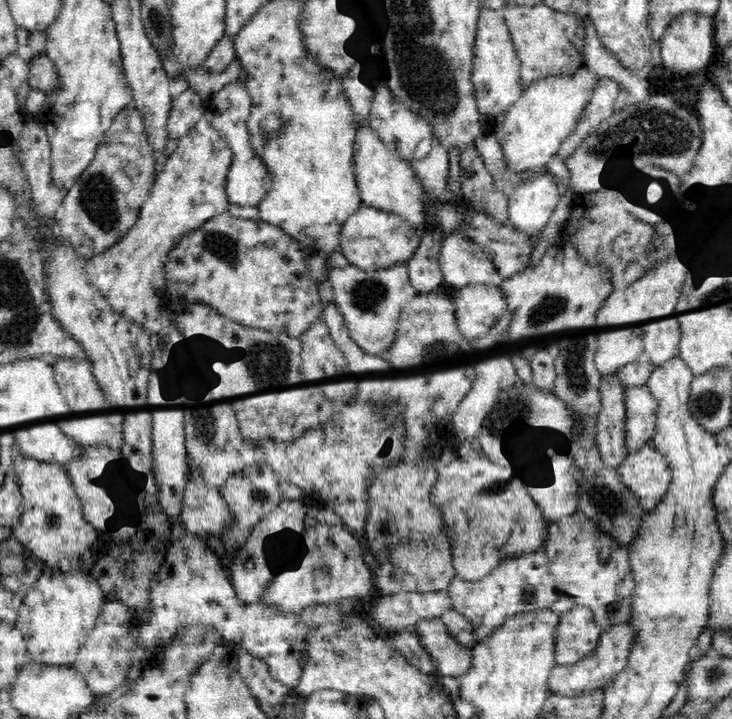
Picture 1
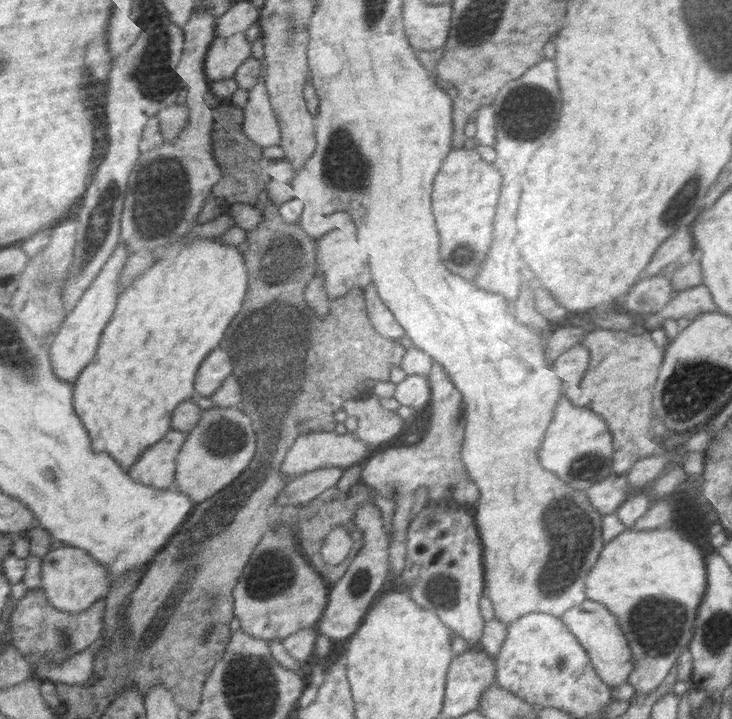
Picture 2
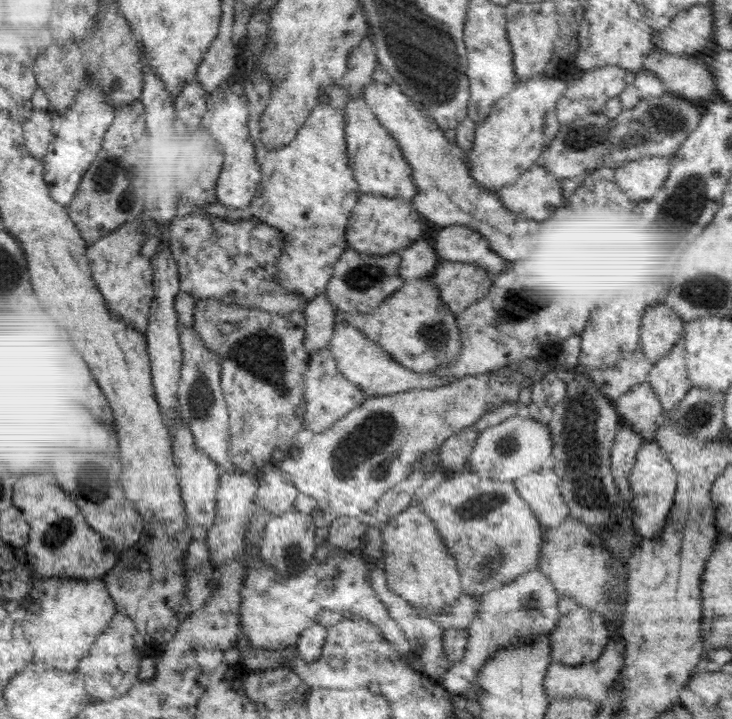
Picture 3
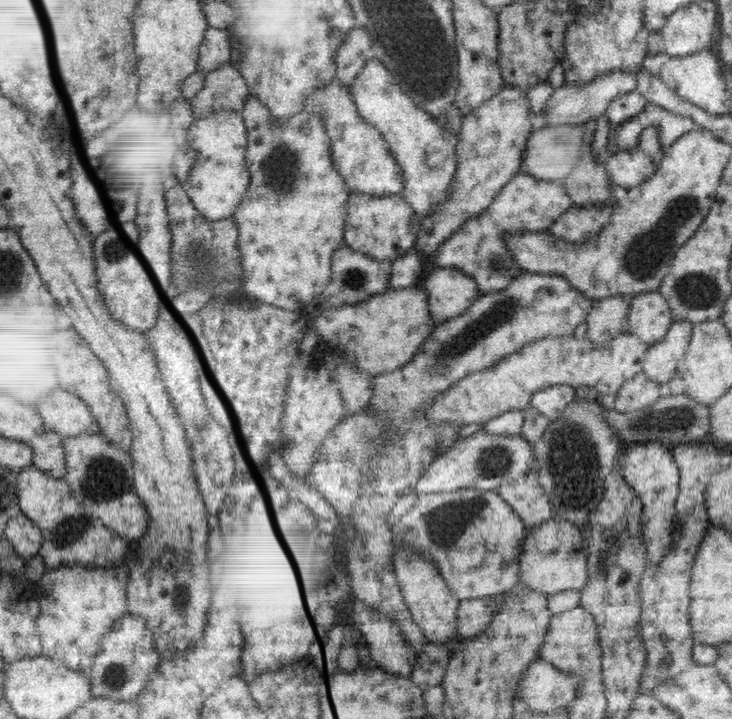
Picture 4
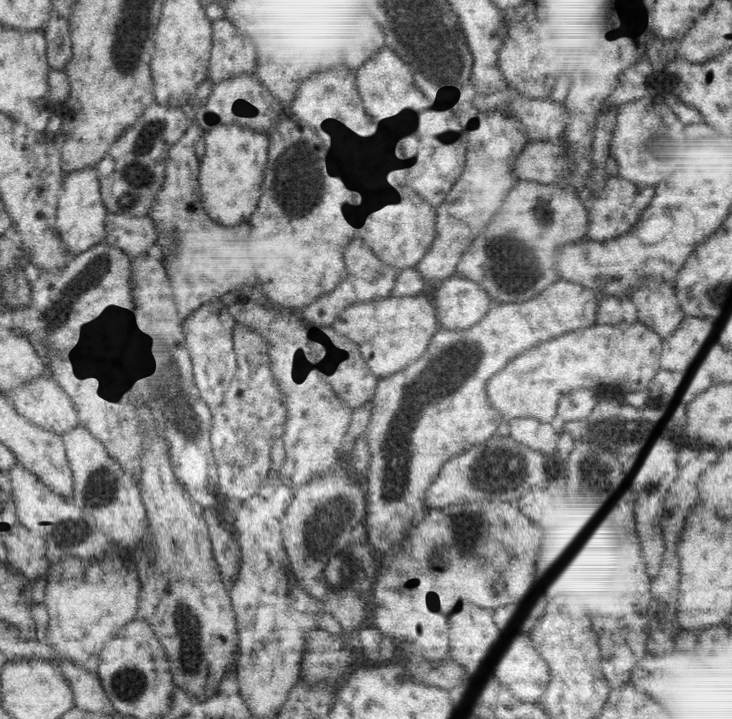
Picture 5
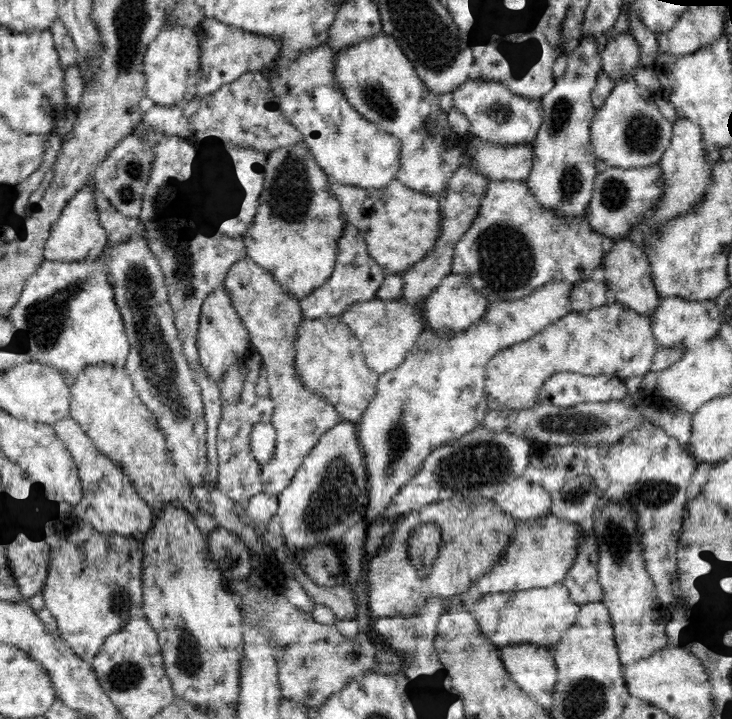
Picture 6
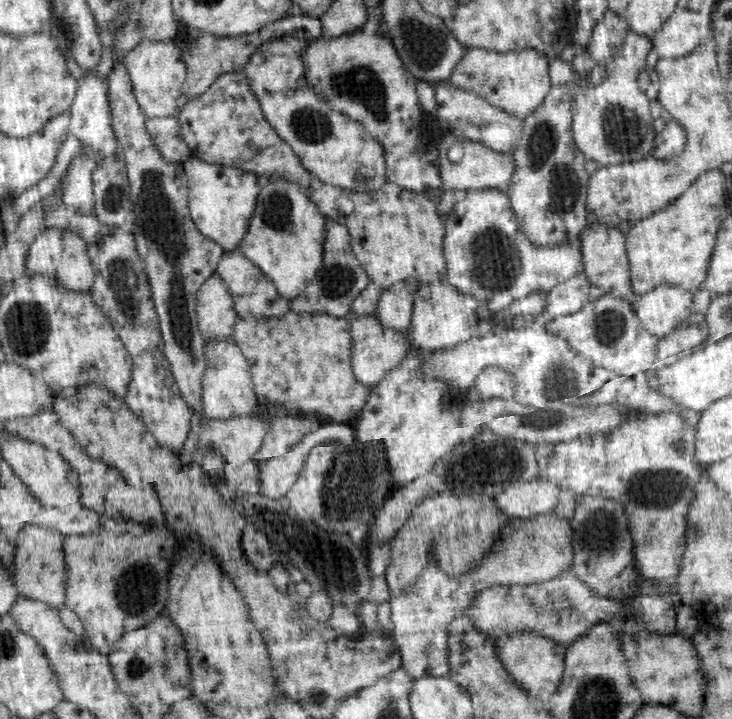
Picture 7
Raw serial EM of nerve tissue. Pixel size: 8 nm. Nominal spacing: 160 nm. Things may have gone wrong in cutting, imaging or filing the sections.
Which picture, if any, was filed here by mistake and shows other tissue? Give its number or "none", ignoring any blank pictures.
2

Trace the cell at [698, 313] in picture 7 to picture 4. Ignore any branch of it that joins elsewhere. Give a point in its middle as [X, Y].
[662, 361]

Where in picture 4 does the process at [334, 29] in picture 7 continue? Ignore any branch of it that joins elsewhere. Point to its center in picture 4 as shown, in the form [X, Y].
[354, 52]

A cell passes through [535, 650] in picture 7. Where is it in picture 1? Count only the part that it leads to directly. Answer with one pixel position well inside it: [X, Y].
[614, 647]

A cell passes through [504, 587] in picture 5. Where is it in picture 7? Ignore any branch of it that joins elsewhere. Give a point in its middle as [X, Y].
[460, 531]

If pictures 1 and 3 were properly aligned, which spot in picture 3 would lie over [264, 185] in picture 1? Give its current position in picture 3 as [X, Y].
[263, 180]

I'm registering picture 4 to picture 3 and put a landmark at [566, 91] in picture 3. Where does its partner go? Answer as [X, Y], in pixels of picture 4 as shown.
[562, 92]

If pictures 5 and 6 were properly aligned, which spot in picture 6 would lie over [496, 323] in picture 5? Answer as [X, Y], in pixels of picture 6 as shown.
[486, 317]

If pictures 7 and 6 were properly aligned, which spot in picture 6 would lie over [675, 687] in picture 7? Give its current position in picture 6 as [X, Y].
[663, 690]

